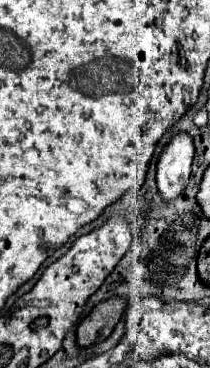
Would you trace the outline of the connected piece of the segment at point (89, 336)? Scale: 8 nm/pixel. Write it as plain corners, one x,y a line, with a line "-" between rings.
107,299
99,303
79,325
77,325
77,345
79,347
89,347
93,343
99,343
107,339
121,319
123,311
127,307
127,299

